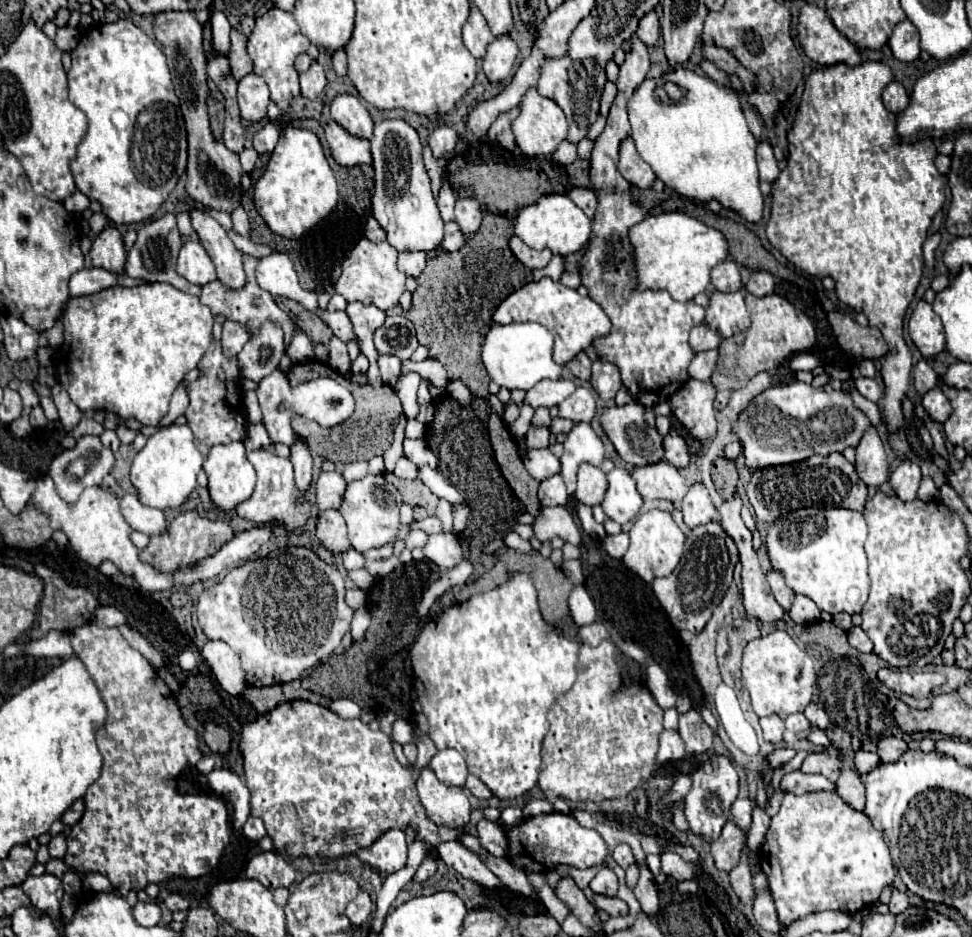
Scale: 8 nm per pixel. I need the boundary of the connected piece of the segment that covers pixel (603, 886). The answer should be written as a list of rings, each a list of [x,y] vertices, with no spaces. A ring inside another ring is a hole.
[[[602,866],[600,872],[592,878],[590,890],[594,894],[602,894],[602,896],[616,896],[616,890],[618,890],[616,874],[608,866]]]

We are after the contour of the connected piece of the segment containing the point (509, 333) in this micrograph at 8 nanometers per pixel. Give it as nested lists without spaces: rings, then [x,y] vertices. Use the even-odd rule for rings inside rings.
[[[514,322],[514,324],[508,324],[508,326],[502,326],[502,324],[492,324],[488,334],[484,336],[484,344],[482,344],[482,362],[484,362],[484,368],[488,372],[488,376],[498,384],[498,386],[506,386],[508,390],[530,390],[536,382],[544,380],[544,378],[550,378],[550,380],[558,380],[560,378],[560,372],[562,372],[562,366],[558,366],[554,360],[552,360],[552,334],[538,322]]]

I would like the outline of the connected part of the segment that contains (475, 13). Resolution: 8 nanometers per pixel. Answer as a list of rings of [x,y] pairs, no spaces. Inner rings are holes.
[[[472,4],[470,8],[470,18],[468,22],[464,24],[464,30],[462,30],[462,36],[464,36],[464,44],[466,48],[470,50],[470,54],[478,60],[482,60],[486,56],[486,46],[494,40],[494,34],[486,22],[486,18],[480,14],[480,10]]]

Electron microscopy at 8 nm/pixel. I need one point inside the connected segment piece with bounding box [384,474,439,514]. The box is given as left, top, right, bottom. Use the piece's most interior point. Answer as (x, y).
(413, 492)

